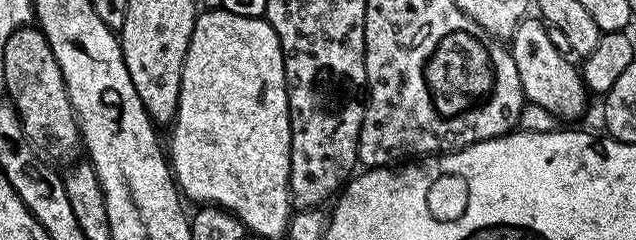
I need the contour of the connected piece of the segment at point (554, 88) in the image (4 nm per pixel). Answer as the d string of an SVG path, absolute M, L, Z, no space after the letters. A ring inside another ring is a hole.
M525 18L514 30L510 41L510 51L514 58L514 66L518 66L518 78L522 82L522 90L527 103L543 106L550 110L561 121L572 120L584 112L590 93L584 87L584 77L581 69L576 68L560 52L554 42L550 42L548 28L539 19Z

